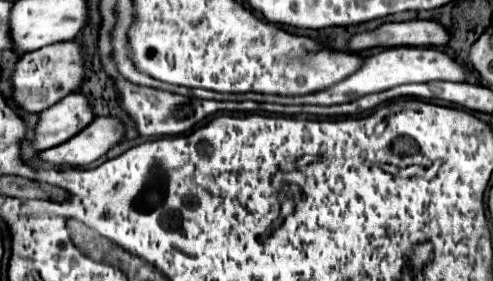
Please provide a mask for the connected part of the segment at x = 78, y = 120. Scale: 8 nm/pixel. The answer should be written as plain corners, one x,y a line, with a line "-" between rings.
74,92
60,100
58,104
50,106
48,110
40,112
40,122
36,124
36,150
46,150
58,146
80,130
84,130
94,120
94,110
90,98

